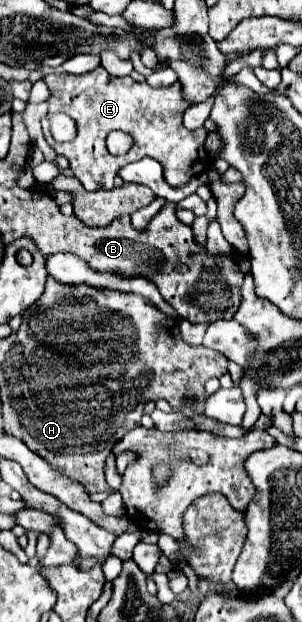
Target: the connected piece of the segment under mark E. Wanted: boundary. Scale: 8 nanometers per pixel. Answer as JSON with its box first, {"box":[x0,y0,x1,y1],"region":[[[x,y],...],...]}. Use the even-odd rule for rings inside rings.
{"box":[42,66,208,190],"region":[[[102,66],[80,76],[48,74],[44,82],[52,90],[52,96],[48,98],[48,112],[64,112],[78,126],[78,136],[72,142],[62,144],[52,138],[48,118],[42,118],[46,142],[58,154],[68,158],[72,174],[82,182],[86,190],[112,190],[118,170],[128,162],[136,162],[144,156],[150,156],[162,164],[164,178],[172,188],[188,184],[194,176],[206,170],[208,152],[204,150],[204,140],[208,136],[208,130],[184,128],[182,114],[186,112],[190,102],[184,100],[180,82],[174,82],[166,88],[152,88],[148,82],[134,82],[130,76],[110,76]],[[112,130],[128,132],[134,138],[132,148],[124,156],[112,156],[106,148],[106,136]]]}

